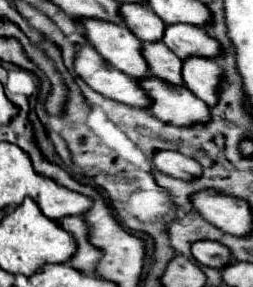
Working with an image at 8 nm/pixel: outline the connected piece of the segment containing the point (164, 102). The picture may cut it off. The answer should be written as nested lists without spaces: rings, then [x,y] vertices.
[[[147,76],[139,80],[139,84],[153,98],[149,112],[159,120],[177,126],[205,124],[205,120],[209,120],[209,106],[203,100],[197,100],[197,96],[193,96],[185,86],[173,86],[155,76]]]

